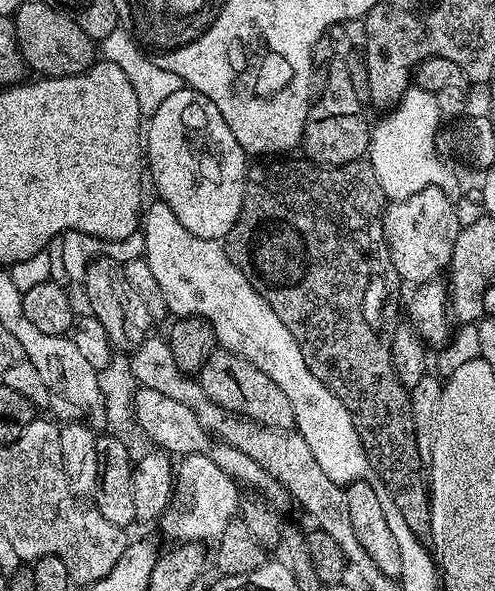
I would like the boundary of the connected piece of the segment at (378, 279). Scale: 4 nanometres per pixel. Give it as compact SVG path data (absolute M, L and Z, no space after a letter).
M272 160L269 166L255 166L253 165L249 169L247 179L244 183L244 199L242 200L242 208L238 212L238 220L234 224L234 228L230 228L226 239L226 249L229 258L232 263L247 278L250 280L250 284L258 293L263 296L270 304L270 308L274 308L274 312L278 312L278 320L282 320L282 324L286 324L290 332L298 340L298 348L302 348L302 360L306 360L306 368L310 368L310 372L314 372L314 376L318 376L318 380L322 380L322 384L326 384L326 388L330 388L330 392L334 392L334 396L338 396L338 400L342 400L342 404L346 404L346 408L350 412L350 416L354 420L354 428L358 432L358 436L362 440L362 448L366 448L366 456L370 460L372 465L373 475L378 479L379 485L387 488L390 496L394 500L395 507L398 508L398 512L406 520L406 524L410 524L410 532L417 534L421 540L427 539L431 535L432 529L430 528L430 504L428 503L428 491L430 489L429 483L426 481L426 472L422 470L422 462L420 460L420 448L416 440L416 433L418 433L418 427L416 426L413 418L413 412L410 408L409 391L403 385L401 385L392 363L392 348L389 339L386 337L386 330L384 334L384 317L388 314L388 301L392 298L392 289L396 285L401 285L402 279L400 273L394 268L394 264L390 260L390 248L386 244L386 236L384 235L384 212L386 209L386 199L382 192L382 184L378 184L378 176L374 176L374 168L367 160L361 160L359 162L347 162L341 166L325 166L323 164L313 164L311 161L303 160L304 162L280 162L284 160Z

